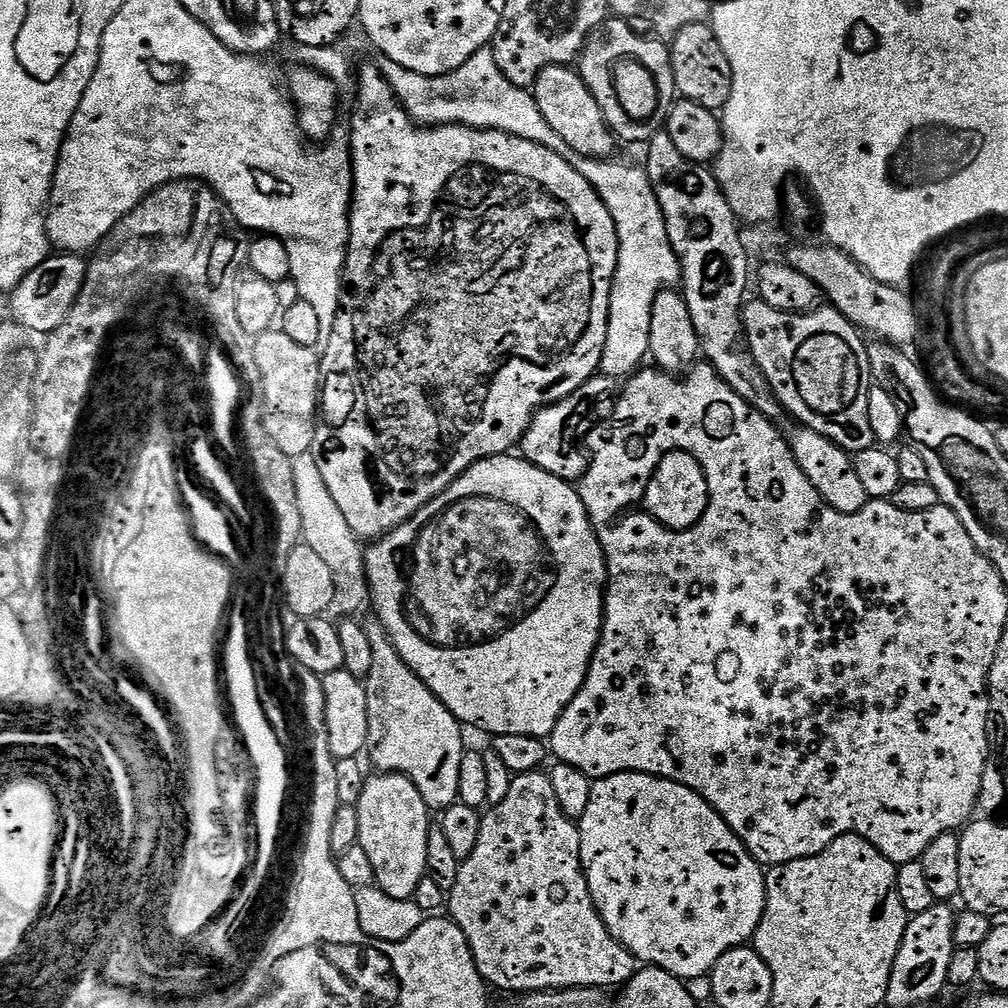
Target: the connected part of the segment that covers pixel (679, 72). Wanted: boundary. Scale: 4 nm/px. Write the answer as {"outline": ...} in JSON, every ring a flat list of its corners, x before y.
{"outline":[[711,23,686,25,670,40,670,51,677,93,685,100,719,113,732,96,732,71]]}

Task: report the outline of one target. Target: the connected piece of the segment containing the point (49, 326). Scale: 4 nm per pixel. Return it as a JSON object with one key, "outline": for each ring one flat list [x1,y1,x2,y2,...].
{"outline":[[52,254,42,266,38,266,26,276,15,290,10,293,12,312,15,323,21,329,29,328,32,332,47,334,58,330,62,322,76,305,80,291,84,289,84,280,88,277,88,264,85,257,80,254]]}

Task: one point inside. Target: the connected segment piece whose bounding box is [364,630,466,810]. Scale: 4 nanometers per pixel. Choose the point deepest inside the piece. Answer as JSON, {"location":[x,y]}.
{"location":[410,732]}

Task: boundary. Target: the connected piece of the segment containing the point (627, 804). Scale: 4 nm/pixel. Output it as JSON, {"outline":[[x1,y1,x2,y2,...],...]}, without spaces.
{"outline":[[619,772,613,776,604,776,593,783,590,806,586,806,586,814,582,814,578,827,580,861,596,909,608,930,608,935,613,936,623,948,630,950,630,954,634,954,641,965,661,968,679,980,693,982,692,980,698,979,699,976,707,977,718,958,726,954,726,950,745,947,755,937,758,922,766,906,765,869,748,853,732,827,694,790,673,780,663,780,661,776,651,776,645,772]]}

